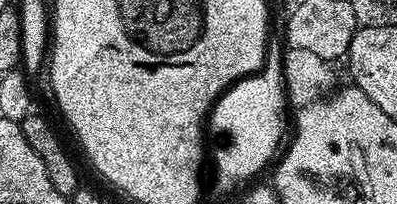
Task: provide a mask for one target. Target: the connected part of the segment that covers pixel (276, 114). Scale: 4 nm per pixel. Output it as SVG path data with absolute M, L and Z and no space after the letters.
M265 63L256 74L239 79L217 99L210 112L210 131L216 134L215 168L224 175L245 175L251 180L248 171L259 176L263 167L277 158L280 139L286 135L280 127L280 99L284 95L285 80L276 79L276 63Z

